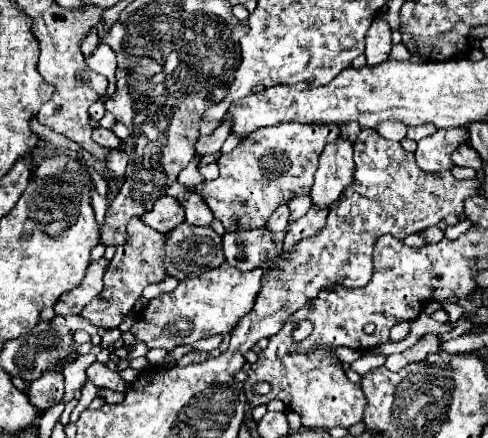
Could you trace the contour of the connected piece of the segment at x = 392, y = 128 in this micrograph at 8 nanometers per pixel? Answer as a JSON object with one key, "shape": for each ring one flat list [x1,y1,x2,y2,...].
{"shape":[[384,121,376,127,376,131,390,141,402,141,406,137,406,125,400,121]]}

